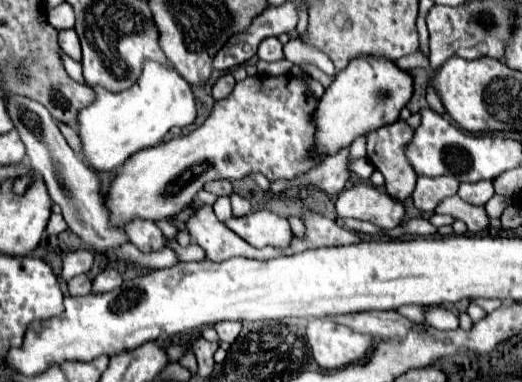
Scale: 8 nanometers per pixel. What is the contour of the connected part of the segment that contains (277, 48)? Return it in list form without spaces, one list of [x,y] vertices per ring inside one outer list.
[[[268,37],[262,41],[258,47],[258,59],[262,61],[280,61],[284,57],[282,53],[282,43],[276,37]]]

